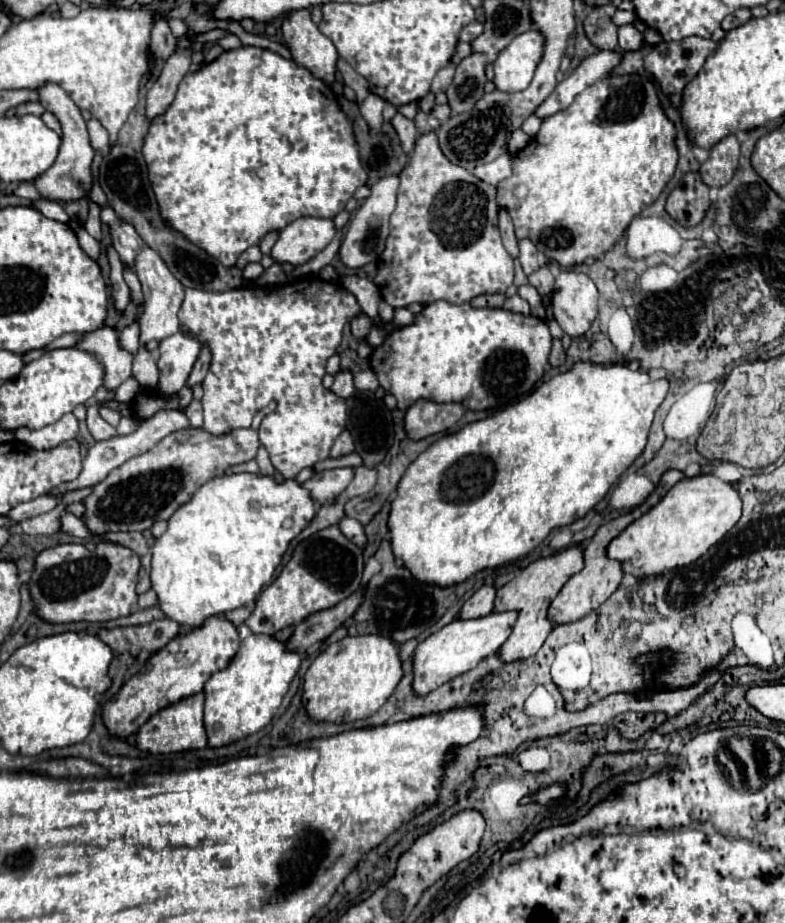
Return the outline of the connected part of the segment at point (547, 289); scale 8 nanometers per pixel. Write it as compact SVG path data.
M542 266L542 268L538 268L536 272L532 272L532 274L528 276L528 282L538 288L538 292L540 292L542 298L544 298L544 304L548 304L548 294L550 294L552 288L554 288L554 276L550 274L548 266Z

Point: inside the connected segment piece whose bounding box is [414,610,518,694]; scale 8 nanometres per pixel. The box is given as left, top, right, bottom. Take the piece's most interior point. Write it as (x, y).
(459, 646)

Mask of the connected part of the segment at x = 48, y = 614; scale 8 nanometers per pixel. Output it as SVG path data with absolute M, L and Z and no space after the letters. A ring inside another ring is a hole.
M98 542L94 552L86 550L82 544L60 544L48 548L38 554L36 568L30 576L30 592L32 592L36 612L52 624L80 622L80 620L106 622L106 620L132 614L134 610L138 610L138 594L136 594L138 568L140 568L138 556L130 548L112 542Z

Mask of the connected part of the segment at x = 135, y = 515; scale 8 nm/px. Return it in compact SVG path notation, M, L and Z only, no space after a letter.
M184 428L168 434L138 458L130 458L106 476L106 482L94 486L86 498L84 524L92 534L120 532L120 530L146 530L156 520L168 520L192 494L210 478L222 476L228 466L248 462L256 456L260 446L258 432L252 428L232 430L214 436L202 428Z

